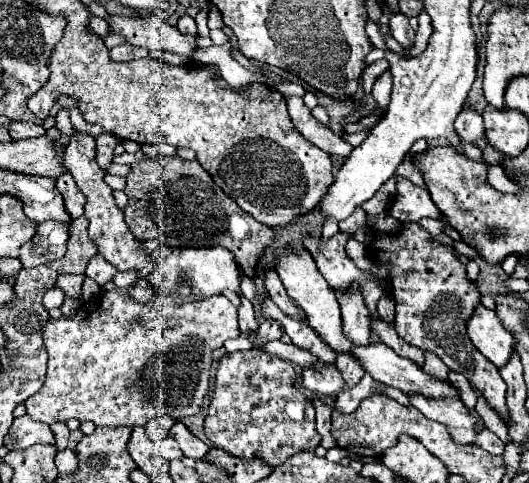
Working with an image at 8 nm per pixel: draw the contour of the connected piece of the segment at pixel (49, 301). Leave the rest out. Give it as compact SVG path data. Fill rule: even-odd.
M53 287L53 289L49 289L49 291L47 291L45 295L43 295L43 307L45 307L45 309L53 309L53 307L61 307L63 299L65 299L65 293L63 293L61 289Z

